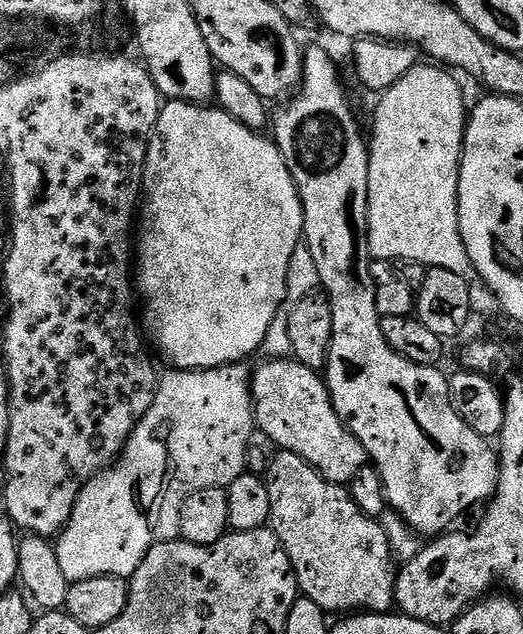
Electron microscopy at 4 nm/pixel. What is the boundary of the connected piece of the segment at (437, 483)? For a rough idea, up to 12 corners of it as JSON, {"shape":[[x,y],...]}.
{"shape":[[307,47],[272,139],[332,306],[324,379],[434,538],[498,489],[441,367],[384,342],[367,137]]}

